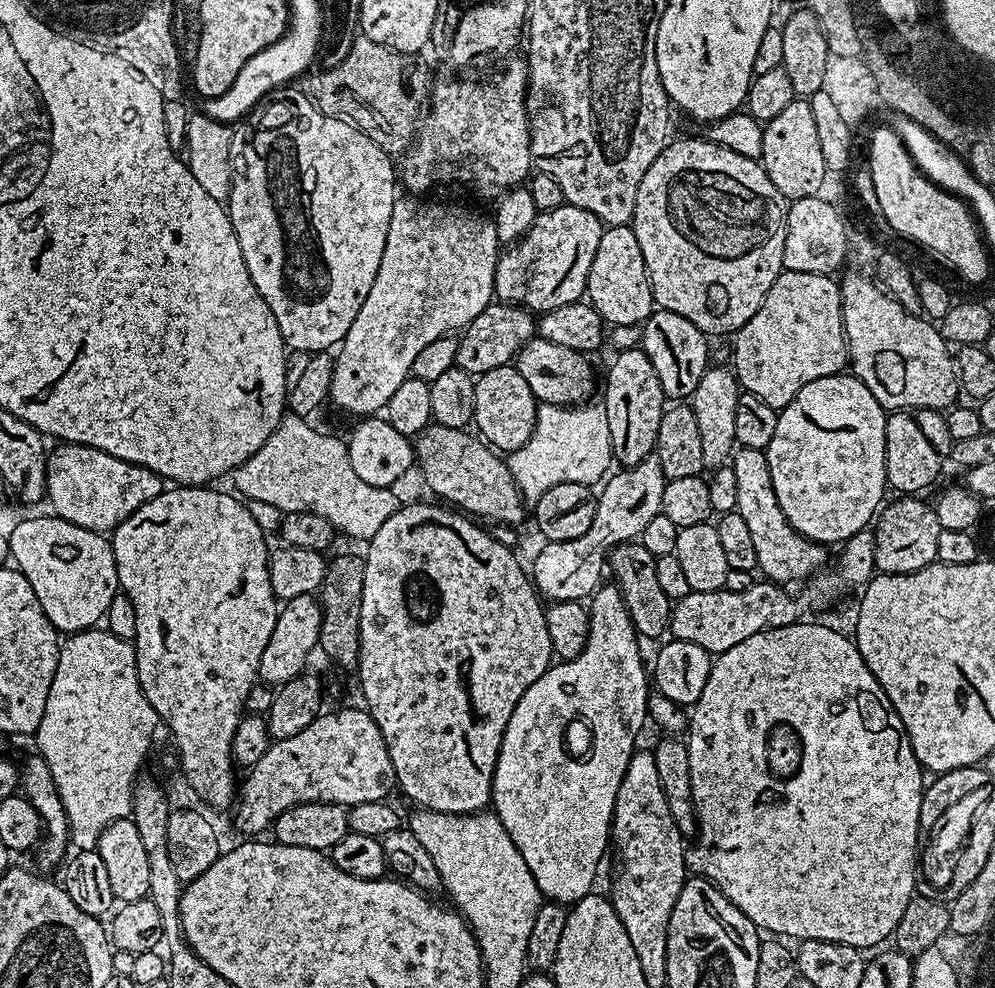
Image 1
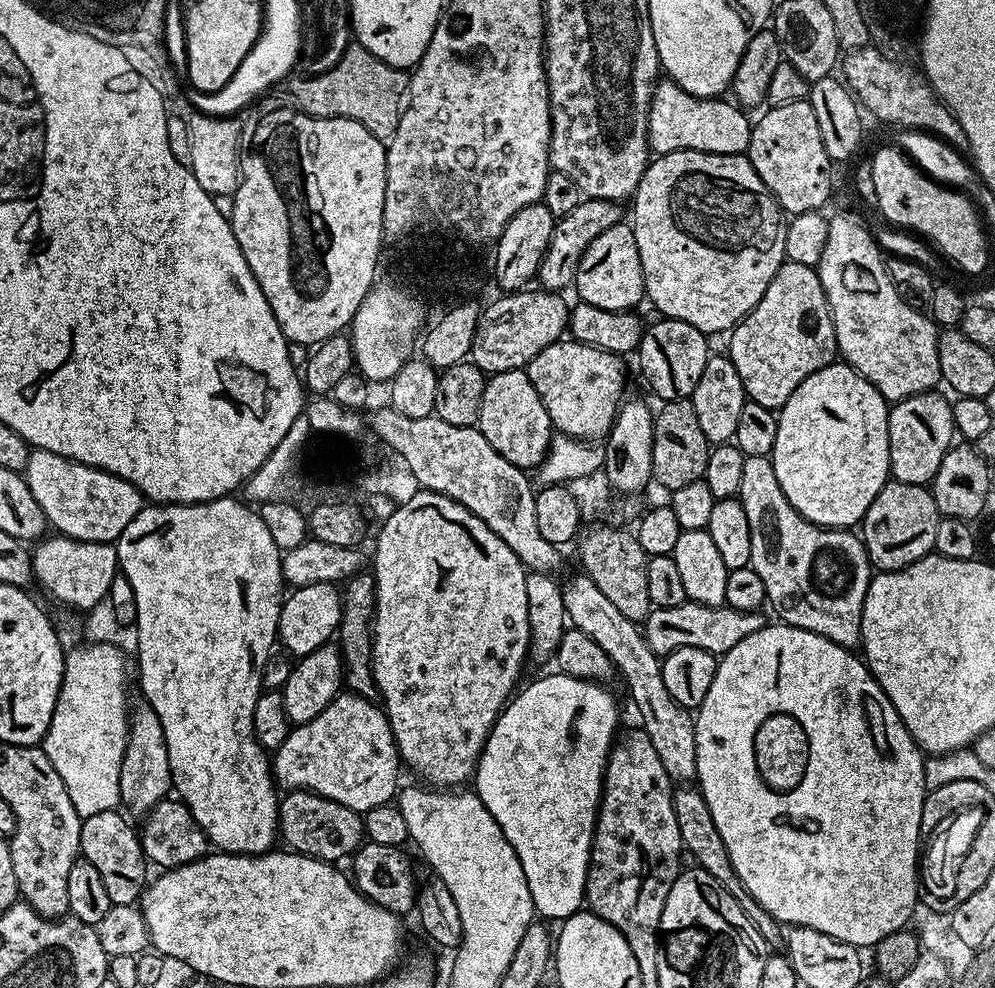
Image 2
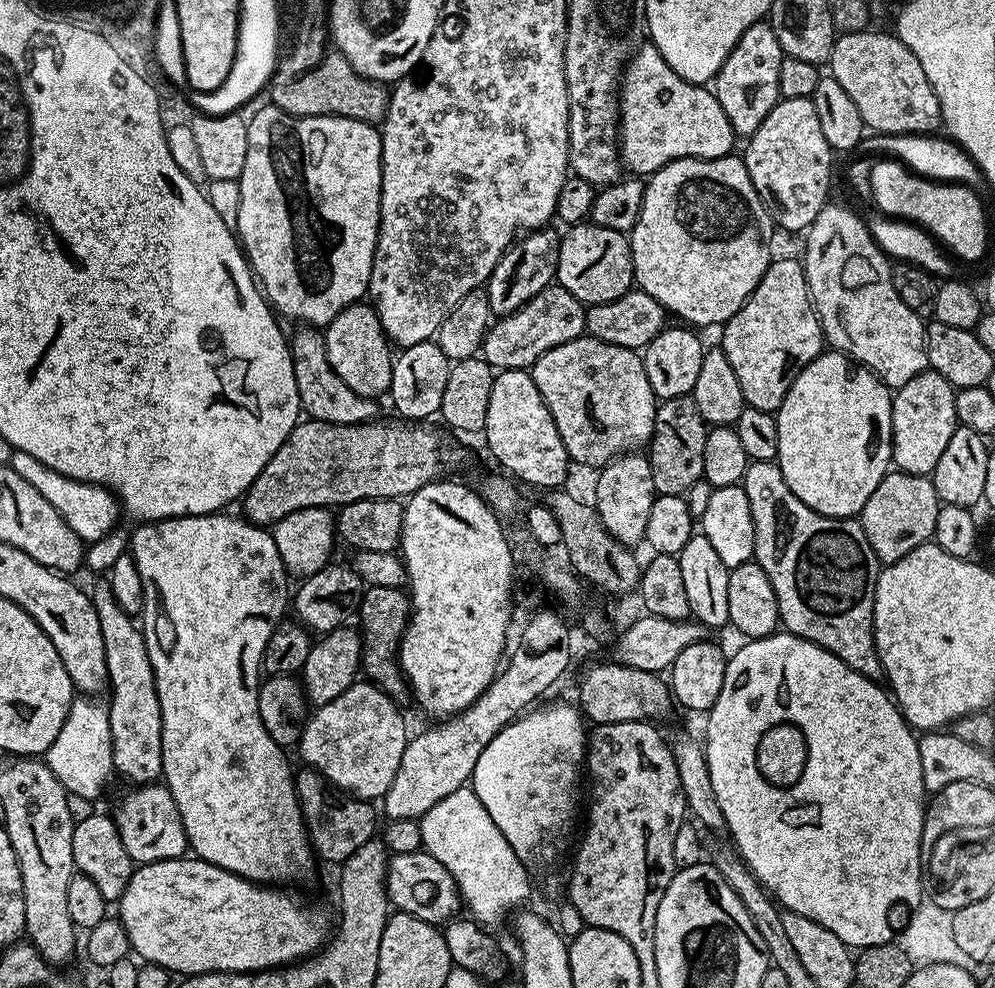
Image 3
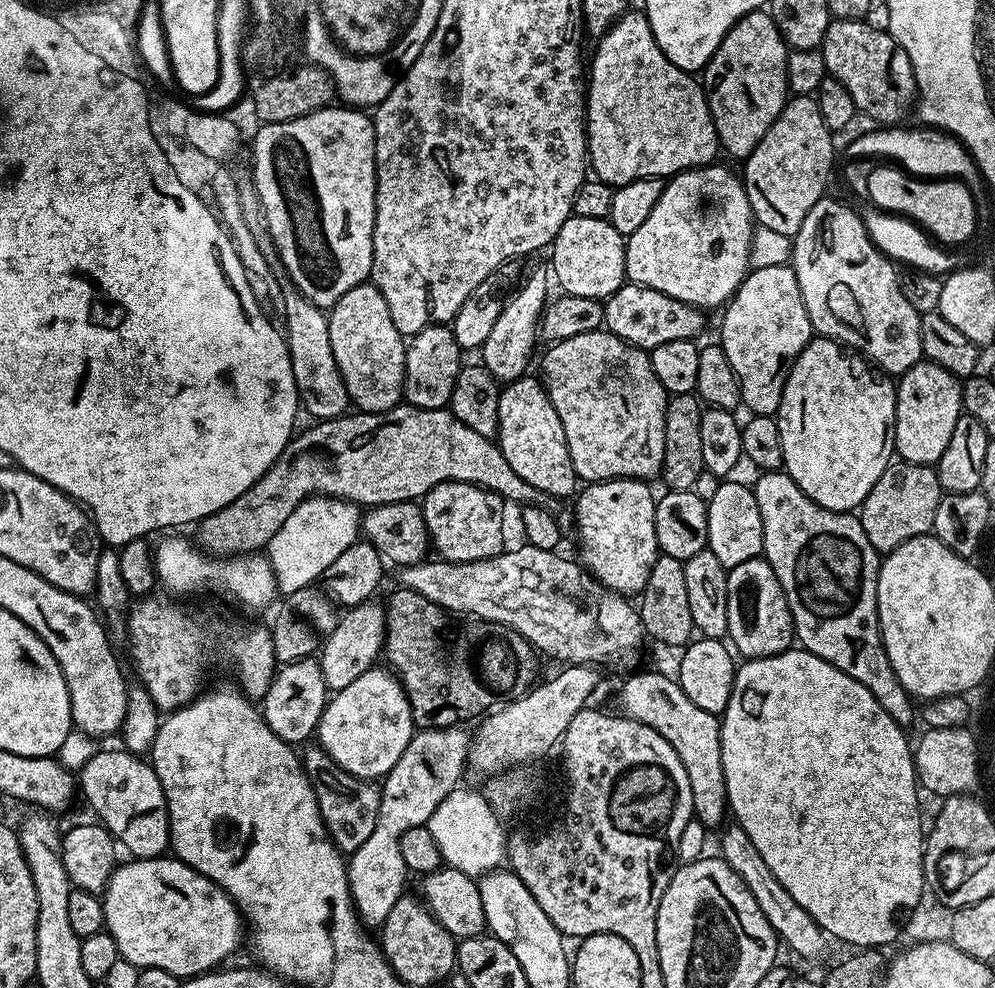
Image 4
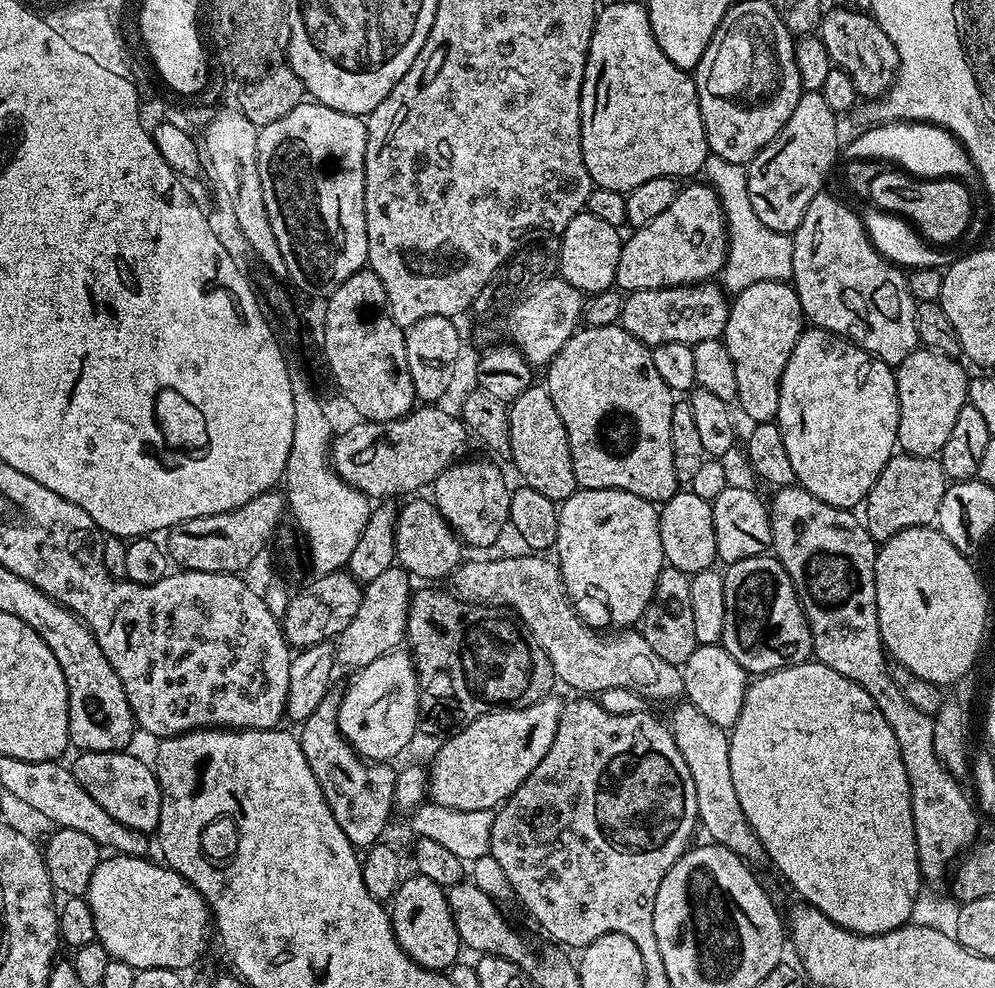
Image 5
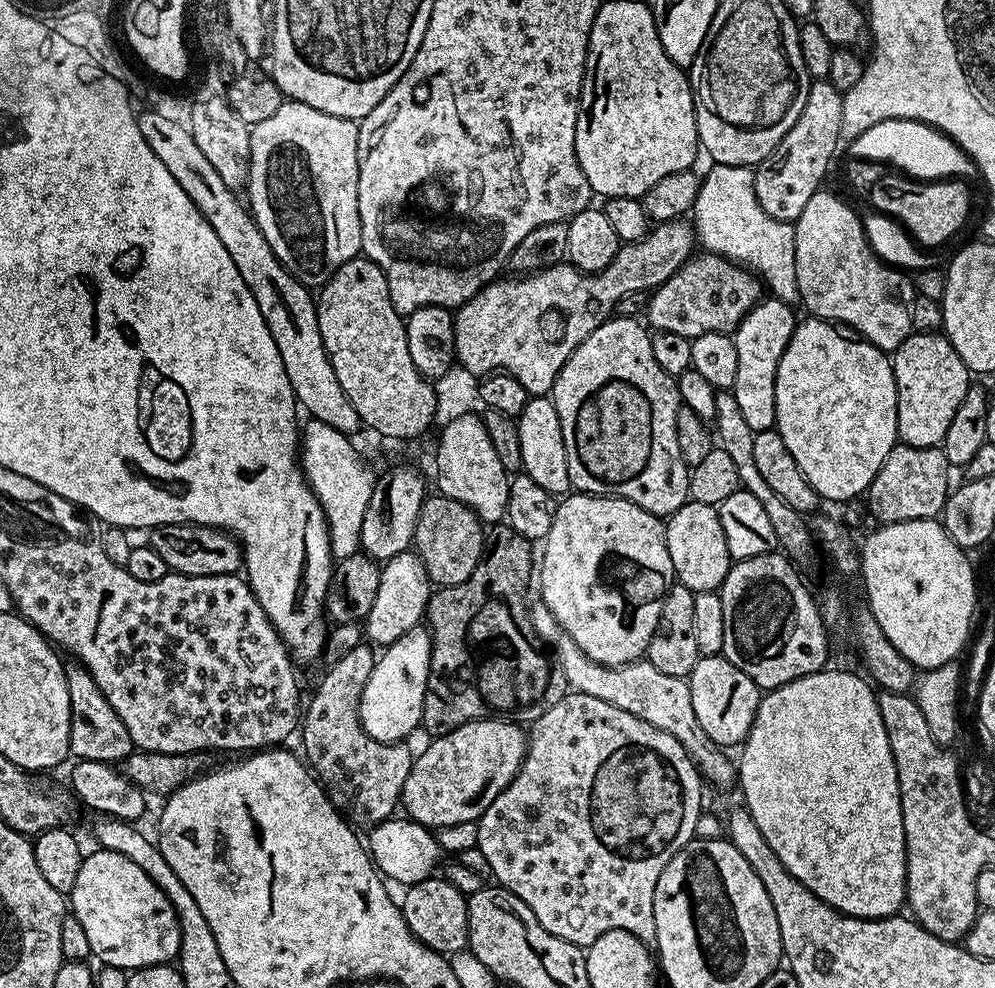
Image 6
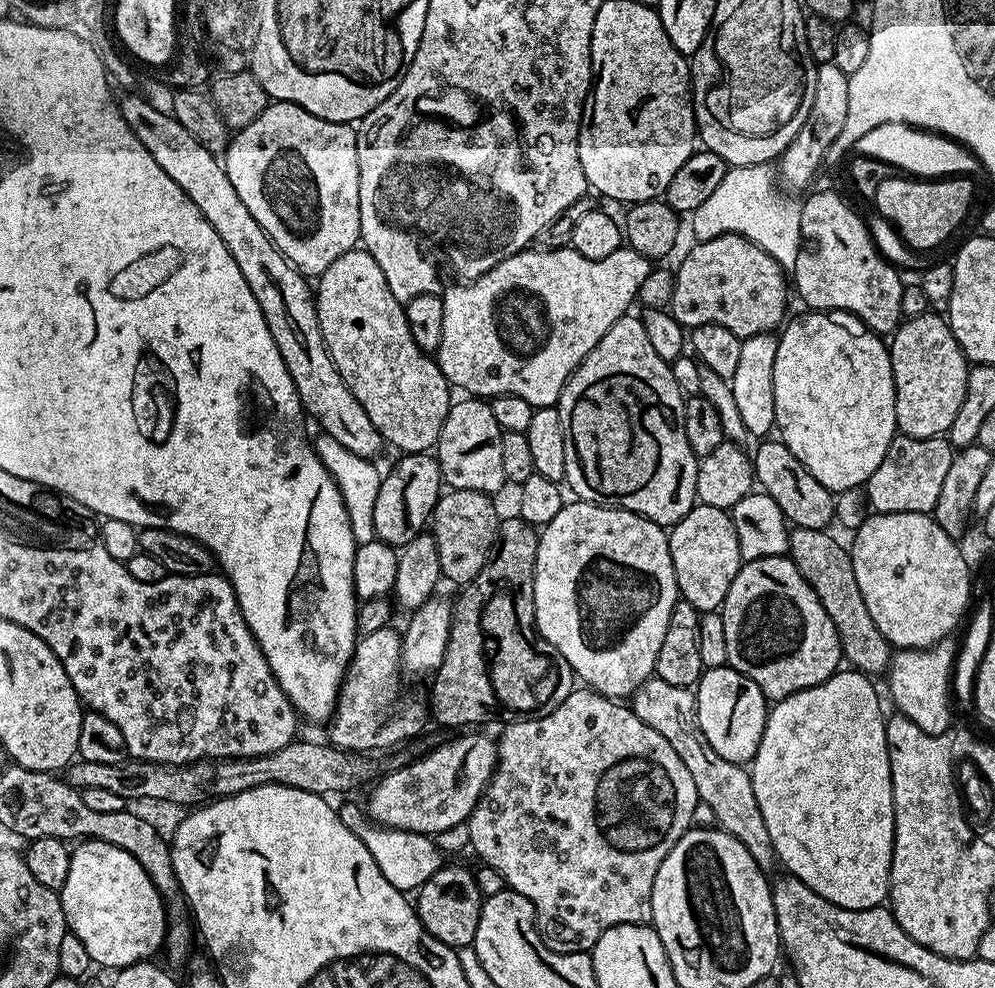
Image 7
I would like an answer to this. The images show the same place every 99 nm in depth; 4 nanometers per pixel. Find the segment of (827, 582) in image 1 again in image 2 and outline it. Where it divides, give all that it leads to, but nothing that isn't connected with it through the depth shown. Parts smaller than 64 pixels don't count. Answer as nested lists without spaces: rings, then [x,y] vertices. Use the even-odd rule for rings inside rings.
[[[685,602],[678,606],[653,607],[647,620],[643,621],[642,631],[650,650],[654,650],[661,658],[668,656],[674,650],[682,650],[686,646],[706,650],[719,658],[734,646],[738,646],[742,638],[750,638],[750,634],[764,628],[766,620],[760,615],[761,613],[756,610],[727,606],[715,608],[705,604]]]

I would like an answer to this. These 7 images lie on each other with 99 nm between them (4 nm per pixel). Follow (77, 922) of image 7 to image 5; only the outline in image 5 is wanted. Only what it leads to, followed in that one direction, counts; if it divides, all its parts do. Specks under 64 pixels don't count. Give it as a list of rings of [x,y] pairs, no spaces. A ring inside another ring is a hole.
[[[112,854],[109,855],[109,857],[109,860],[108,857],[101,859],[100,865],[94,870],[94,876],[90,878],[90,886],[86,893],[88,905],[94,914],[94,926],[96,927],[98,943],[107,950],[111,959],[128,963],[130,967],[135,970],[142,968],[174,968],[177,970],[185,970],[184,968],[190,967],[191,964],[207,950],[208,932],[210,936],[210,913],[208,904],[202,898],[202,894],[198,894],[198,890],[194,890],[194,886],[189,884],[187,880],[182,879],[173,868],[169,868],[160,862],[155,864],[152,858],[145,858],[143,856],[122,856],[119,854]]]

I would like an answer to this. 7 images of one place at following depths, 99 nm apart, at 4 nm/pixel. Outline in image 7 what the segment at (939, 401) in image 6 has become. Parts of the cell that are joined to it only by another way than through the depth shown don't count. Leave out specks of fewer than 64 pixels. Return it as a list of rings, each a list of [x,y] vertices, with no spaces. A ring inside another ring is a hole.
[[[925,314],[905,319],[890,336],[892,377],[896,391],[896,426],[905,436],[944,436],[968,389],[970,361],[958,346],[947,319]]]

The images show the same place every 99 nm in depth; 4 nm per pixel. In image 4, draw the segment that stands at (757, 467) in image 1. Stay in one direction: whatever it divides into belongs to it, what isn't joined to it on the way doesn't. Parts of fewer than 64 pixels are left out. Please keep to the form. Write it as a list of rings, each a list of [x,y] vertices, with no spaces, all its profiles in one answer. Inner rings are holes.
[[[783,470],[757,476],[752,493],[762,514],[762,556],[782,582],[799,647],[862,682],[894,722],[908,726],[914,700],[898,682],[880,633],[876,595],[882,556],[870,546],[859,515],[818,506]]]

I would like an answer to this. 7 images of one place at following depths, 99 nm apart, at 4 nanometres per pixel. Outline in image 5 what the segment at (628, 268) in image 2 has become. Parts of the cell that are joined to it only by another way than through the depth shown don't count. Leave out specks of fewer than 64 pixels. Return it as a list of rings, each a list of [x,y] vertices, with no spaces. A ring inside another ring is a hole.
[[[585,210],[564,227],[558,239],[560,241],[559,275],[566,282],[570,282],[570,286],[585,294],[595,294],[611,289],[616,284],[616,271],[622,247],[621,229],[610,226],[610,222],[602,222],[602,218],[594,218],[594,214]]]

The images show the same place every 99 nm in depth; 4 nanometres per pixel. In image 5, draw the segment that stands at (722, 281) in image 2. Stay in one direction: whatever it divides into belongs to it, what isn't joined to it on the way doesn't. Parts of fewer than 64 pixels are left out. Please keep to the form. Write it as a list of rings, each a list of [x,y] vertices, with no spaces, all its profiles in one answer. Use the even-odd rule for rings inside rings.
[[[699,182],[689,188],[681,187],[674,202],[646,226],[635,229],[632,237],[623,241],[620,249],[620,261],[616,271],[616,284],[625,293],[641,292],[651,288],[673,288],[679,284],[703,284],[719,277],[724,271],[724,262],[728,259],[728,223],[720,205],[718,194],[711,184]]]

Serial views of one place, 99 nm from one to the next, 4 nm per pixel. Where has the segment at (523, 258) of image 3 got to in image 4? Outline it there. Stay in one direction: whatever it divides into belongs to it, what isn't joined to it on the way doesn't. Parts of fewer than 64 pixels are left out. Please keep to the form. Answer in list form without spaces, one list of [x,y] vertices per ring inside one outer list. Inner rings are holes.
[[[532,268],[528,272],[528,277],[526,277],[524,281],[522,281],[523,279],[519,281],[518,287],[515,289],[515,291],[513,291],[511,295],[509,295],[507,299],[504,300],[504,309],[502,310],[502,314],[498,314],[498,322],[494,322],[494,327],[490,330],[490,338],[486,338],[486,342],[478,350],[478,356],[481,356],[481,358],[484,359],[481,360],[482,367],[485,368],[485,370],[487,370],[487,372],[489,372],[489,374],[492,375],[495,380],[497,380],[497,382],[507,382],[510,380],[516,380],[529,371],[528,363],[530,363],[532,360],[532,343],[534,343],[535,340],[538,340],[538,325],[541,322],[541,313],[544,311],[546,301],[549,299],[550,296],[548,295],[548,280],[550,284],[550,276],[549,273],[545,271],[545,269],[544,272],[540,268]]]

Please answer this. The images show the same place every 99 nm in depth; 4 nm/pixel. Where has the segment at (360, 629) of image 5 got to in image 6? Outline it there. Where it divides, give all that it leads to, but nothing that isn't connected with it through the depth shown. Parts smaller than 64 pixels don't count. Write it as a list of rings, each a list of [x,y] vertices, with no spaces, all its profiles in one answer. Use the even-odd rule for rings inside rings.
[[[412,550],[383,561],[380,574],[378,594],[375,595],[368,616],[362,621],[362,627],[365,637],[373,645],[387,646],[398,642],[398,638],[402,638],[406,630],[417,627],[425,619],[428,600],[432,597],[434,585],[426,574],[422,558]]]

